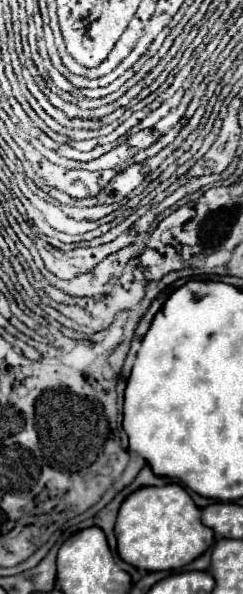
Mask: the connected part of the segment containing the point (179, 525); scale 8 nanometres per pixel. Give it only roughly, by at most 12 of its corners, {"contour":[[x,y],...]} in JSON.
{"contour":[[179,484],[119,508],[121,560],[179,570],[215,540]]}

